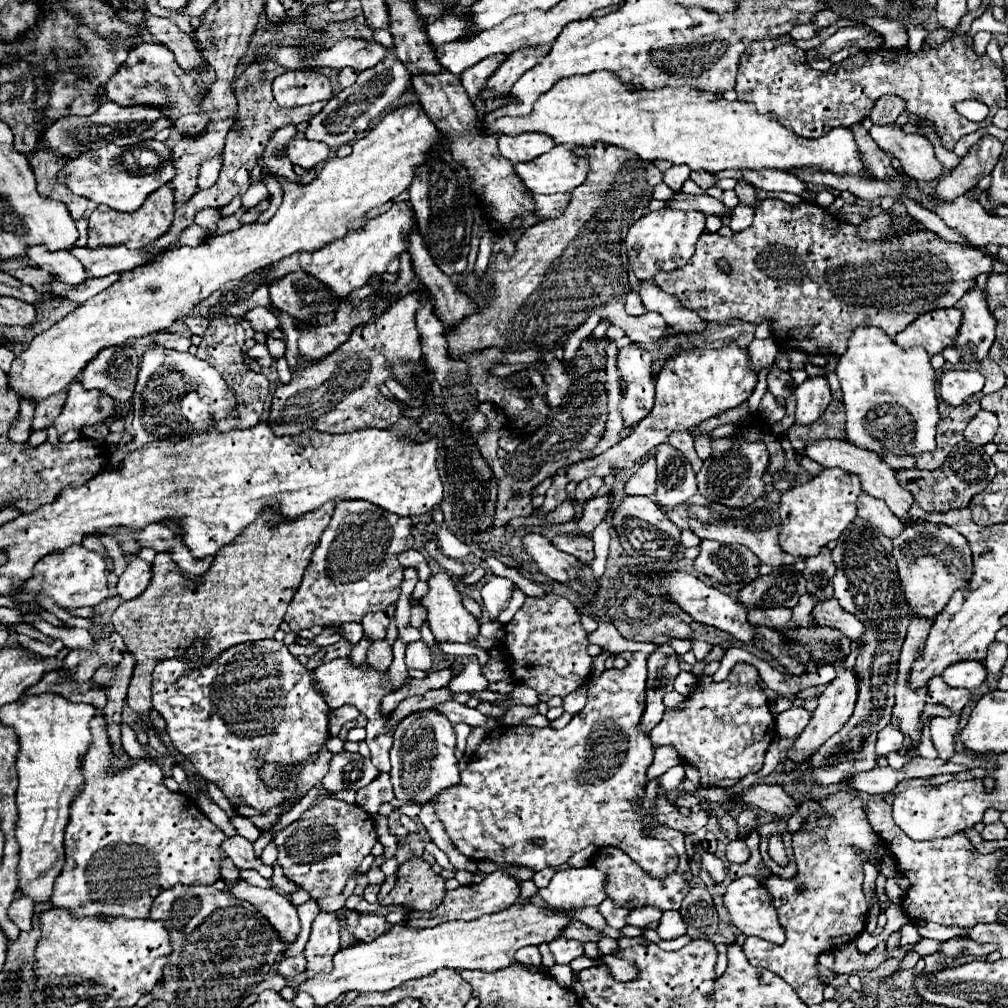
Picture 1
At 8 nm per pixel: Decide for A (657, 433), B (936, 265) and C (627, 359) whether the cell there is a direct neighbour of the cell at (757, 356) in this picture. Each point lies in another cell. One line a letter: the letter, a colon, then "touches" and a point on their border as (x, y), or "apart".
A: touches (748, 361)
B: touches (776, 343)
C: apart

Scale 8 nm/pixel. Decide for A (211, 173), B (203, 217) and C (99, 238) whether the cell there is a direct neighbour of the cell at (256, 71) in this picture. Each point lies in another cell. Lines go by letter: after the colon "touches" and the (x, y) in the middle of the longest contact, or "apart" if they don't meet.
A: touches (217, 177)
B: touches (203, 208)
C: touches (167, 229)

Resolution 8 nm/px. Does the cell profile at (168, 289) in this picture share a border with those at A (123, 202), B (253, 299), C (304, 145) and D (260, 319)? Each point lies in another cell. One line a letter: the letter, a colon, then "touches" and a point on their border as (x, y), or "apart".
A: apart
B: touches (248, 273)
C: touches (326, 160)
D: apart

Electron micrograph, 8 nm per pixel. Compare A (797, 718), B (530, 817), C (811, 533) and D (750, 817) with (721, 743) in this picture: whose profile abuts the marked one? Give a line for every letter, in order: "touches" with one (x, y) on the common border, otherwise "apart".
A: touches (775, 726)
B: touches (651, 741)
C: apart
D: apart

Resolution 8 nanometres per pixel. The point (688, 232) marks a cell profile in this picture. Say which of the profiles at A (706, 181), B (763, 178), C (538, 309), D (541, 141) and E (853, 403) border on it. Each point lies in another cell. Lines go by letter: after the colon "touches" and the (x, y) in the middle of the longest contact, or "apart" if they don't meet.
A: apart
B: apart
C: touches (625, 237)
D: apart
E: apart

